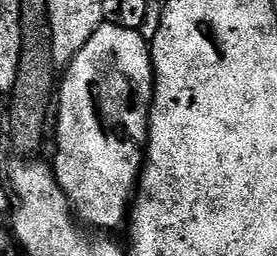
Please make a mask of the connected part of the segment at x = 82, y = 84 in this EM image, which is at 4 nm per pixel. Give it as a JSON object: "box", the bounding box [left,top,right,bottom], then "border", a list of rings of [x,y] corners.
{"box":[51,24,153,230],"border":[[[101,24],[99,30],[95,30],[95,34],[91,34],[91,38],[87,38],[87,46],[83,46],[83,50],[79,50],[79,54],[69,63],[64,76],[65,81],[62,79],[59,84],[61,105],[57,104],[55,108],[55,118],[57,114],[57,157],[51,160],[53,173],[63,194],[72,205],[76,219],[82,225],[93,230],[109,230],[105,228],[117,228],[120,224],[122,227],[131,215],[131,205],[135,199],[141,169],[145,163],[145,145],[149,143],[149,106],[153,103],[153,57],[150,45],[138,30],[127,30],[123,26],[115,26],[114,24]]]}

